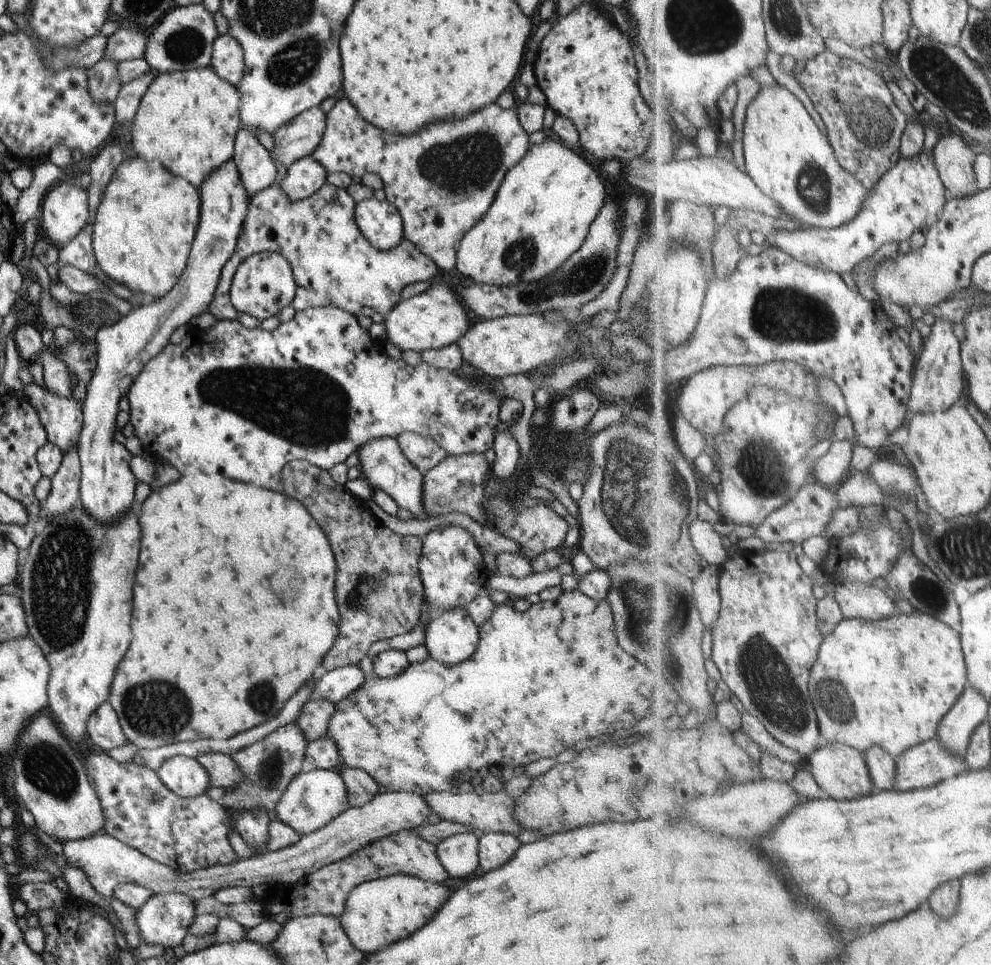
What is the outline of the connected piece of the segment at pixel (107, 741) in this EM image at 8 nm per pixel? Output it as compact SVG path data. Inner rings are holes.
M107 701L99 703L86 718L85 732L96 748L104 753L127 742L118 718Z

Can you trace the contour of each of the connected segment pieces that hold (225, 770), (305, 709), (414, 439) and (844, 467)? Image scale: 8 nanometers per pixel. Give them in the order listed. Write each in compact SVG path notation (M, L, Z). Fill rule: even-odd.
M206 752L198 754L194 759L206 770L208 787L229 789L242 781L242 774L229 755Z
M309 698L301 705L294 724L300 728L307 742L314 741L326 736L328 720L333 711L334 704L327 699Z
M403 431L394 439L398 442L403 456L419 471L419 474L425 474L447 455L429 437Z
M855 436L852 441L835 441L833 448L816 463L817 480L828 487L839 486L845 482L853 460L853 446L857 443Z

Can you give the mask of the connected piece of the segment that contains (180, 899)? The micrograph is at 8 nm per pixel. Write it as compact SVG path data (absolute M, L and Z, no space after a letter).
M179 893L151 895L136 912L135 922L142 941L149 944L161 944L164 948L179 946L188 933L188 927L194 919L194 900Z

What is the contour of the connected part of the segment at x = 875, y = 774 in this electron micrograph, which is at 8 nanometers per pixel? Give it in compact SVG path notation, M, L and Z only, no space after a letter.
M879 745L870 746L865 752L865 758L873 781L873 792L895 790L897 758Z

